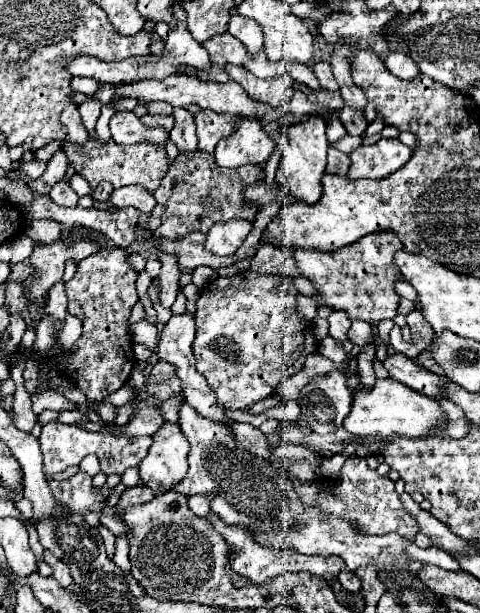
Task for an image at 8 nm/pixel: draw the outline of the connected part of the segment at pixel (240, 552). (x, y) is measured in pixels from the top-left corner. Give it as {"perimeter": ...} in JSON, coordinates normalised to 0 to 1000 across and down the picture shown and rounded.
{"perimeter":[[[435,837],[431,847],[448,856],[448,863],[465,873],[465,879],[473,879],[473,886],[485,892],[485,902],[481,902],[481,922],[485,922],[485,931],[494,931],[498,938],[510,938],[519,941],[527,951],[548,951],[548,948],[560,948],[565,941],[577,941],[585,935],[598,935],[598,931],[644,931],[652,938],[665,938],[673,941],[677,948],[698,948],[706,931],[719,925],[719,918],[706,912],[706,909],[631,909],[623,902],[610,902],[610,899],[585,899],[585,896],[560,896],[560,892],[544,892],[527,873],[519,873],[519,866],[510,863],[498,863],[498,860],[469,860],[469,853],[460,853],[452,847],[452,840]]]}

